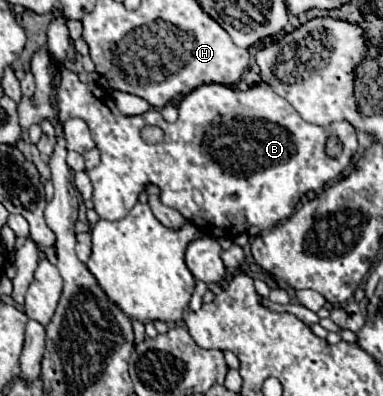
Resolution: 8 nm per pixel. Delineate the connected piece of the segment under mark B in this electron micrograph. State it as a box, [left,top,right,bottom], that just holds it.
[60,68,358,238]

